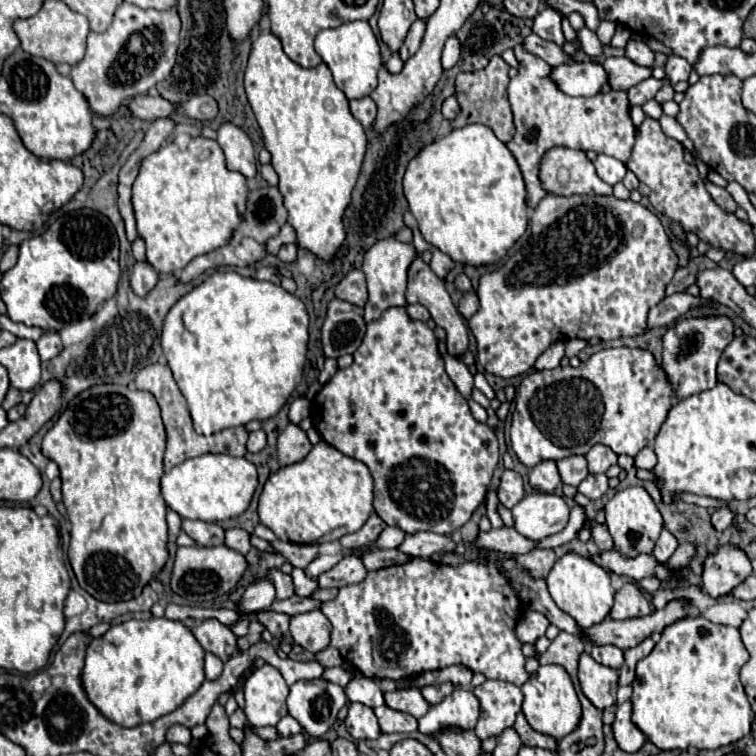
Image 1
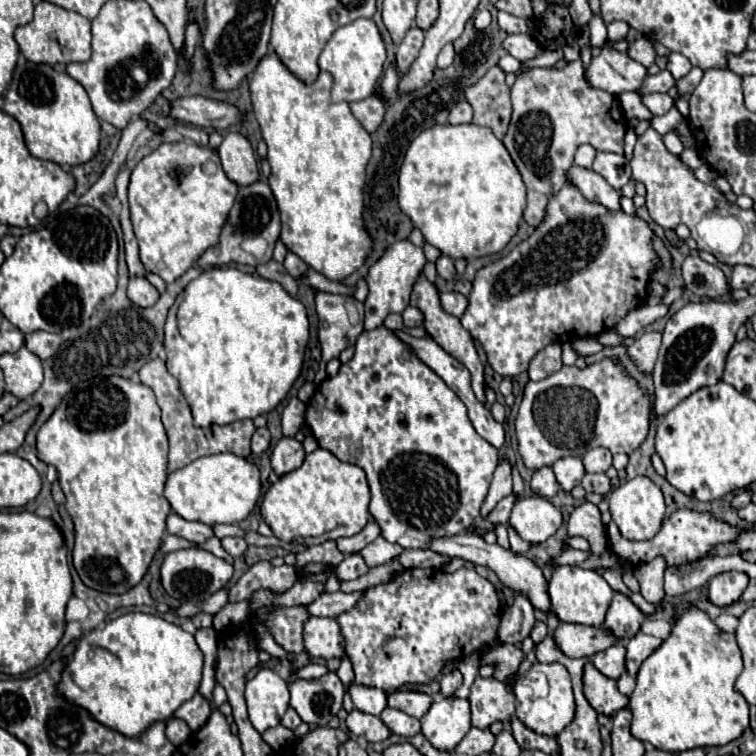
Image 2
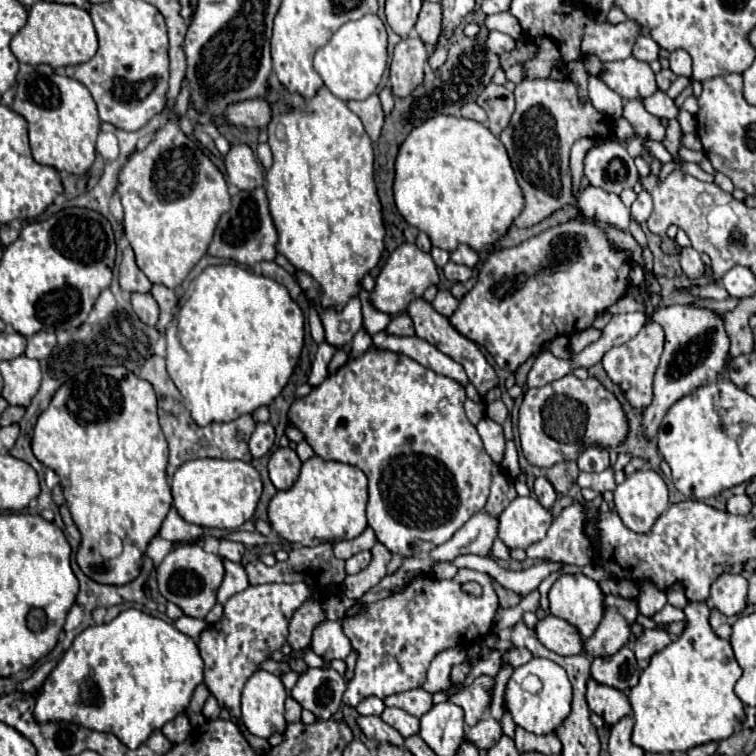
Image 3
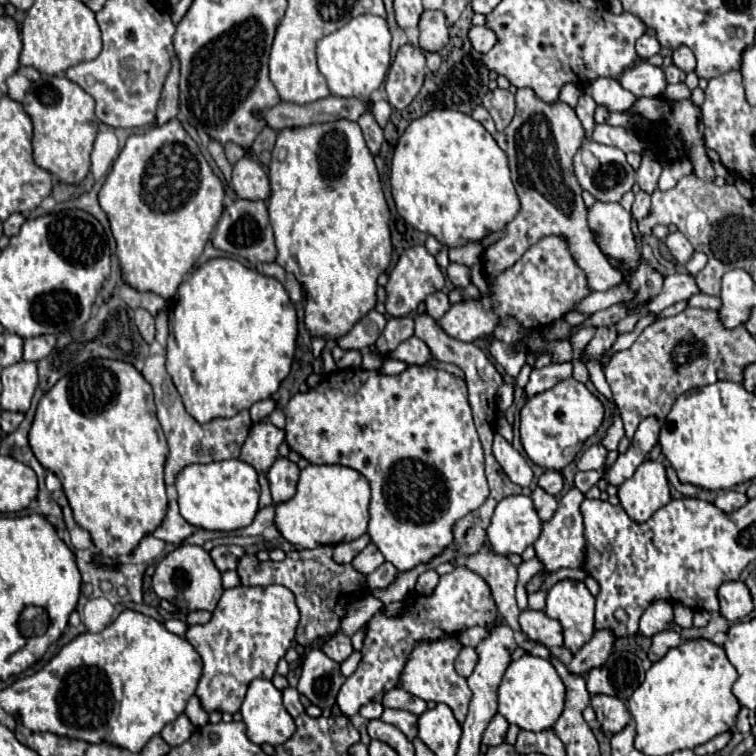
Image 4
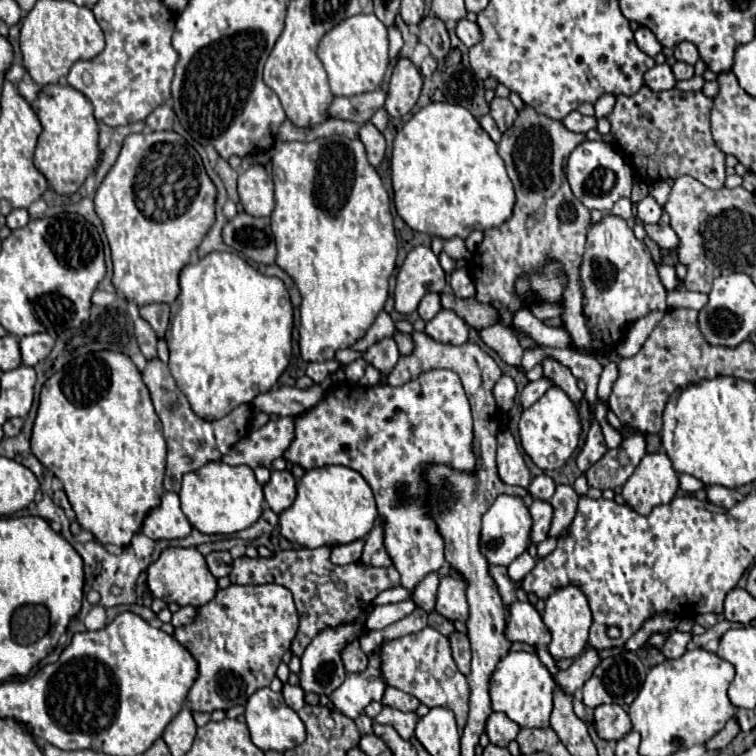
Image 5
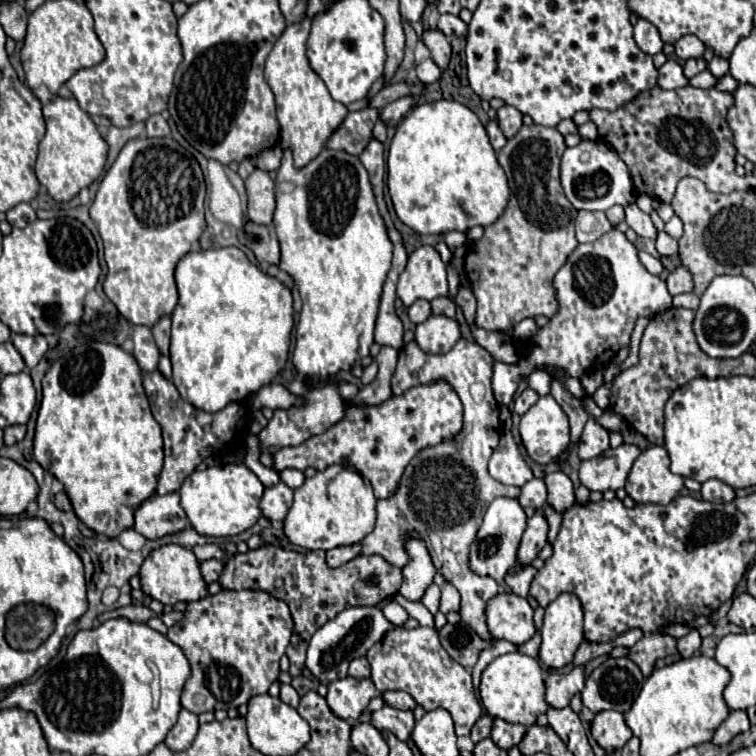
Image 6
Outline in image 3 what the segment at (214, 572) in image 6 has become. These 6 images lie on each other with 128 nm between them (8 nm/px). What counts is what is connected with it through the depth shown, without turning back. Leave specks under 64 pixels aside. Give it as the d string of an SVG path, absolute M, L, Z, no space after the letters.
M222 540L220 548L218 548L218 556L228 558L232 562L240 562L244 554L244 546L240 542L230 542L230 540Z

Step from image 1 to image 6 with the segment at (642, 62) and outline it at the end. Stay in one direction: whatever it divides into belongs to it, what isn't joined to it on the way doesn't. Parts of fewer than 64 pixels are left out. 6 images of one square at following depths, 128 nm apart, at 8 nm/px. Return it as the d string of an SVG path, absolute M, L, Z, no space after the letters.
M640 18L640 20L636 22L636 26L634 26L634 40L636 40L638 48L640 48L642 52L646 52L648 56L654 56L654 54L662 52L662 46L664 46L664 42L662 42L662 38L660 38L656 26L650 24L650 22L644 20L644 18Z

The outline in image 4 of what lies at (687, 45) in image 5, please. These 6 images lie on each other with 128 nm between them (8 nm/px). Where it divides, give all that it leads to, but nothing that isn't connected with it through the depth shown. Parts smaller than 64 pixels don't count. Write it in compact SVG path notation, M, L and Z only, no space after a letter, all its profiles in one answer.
M688 46L676 48L672 60L674 60L674 64L676 64L680 70L684 70L684 72L690 72L690 70L696 68L696 56L694 56L694 52L692 52Z

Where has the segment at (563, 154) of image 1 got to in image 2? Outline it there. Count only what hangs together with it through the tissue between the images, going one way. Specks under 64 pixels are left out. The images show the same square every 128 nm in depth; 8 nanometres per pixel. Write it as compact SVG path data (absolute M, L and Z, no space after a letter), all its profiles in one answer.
M572 166L568 170L568 182L578 186L586 200L598 202L612 212L620 210L620 194L600 174L580 166Z

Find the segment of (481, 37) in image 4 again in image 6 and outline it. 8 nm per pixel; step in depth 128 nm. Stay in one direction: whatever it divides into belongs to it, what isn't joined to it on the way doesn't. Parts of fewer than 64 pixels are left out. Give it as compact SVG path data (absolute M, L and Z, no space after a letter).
M442 14L440 18L438 18L438 30L442 32L442 34L446 34L446 36L452 36L452 34L456 34L456 36L466 36L466 24L458 18L458 16L452 16L452 14Z

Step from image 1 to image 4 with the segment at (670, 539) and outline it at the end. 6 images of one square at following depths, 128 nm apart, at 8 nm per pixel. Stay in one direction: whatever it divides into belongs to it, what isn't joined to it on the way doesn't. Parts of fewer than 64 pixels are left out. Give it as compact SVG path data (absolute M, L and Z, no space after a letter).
M658 600L640 618L638 634L652 638L654 634L664 632L664 630L672 630L672 628L674 628L674 610L672 610L672 604L664 602L664 600Z

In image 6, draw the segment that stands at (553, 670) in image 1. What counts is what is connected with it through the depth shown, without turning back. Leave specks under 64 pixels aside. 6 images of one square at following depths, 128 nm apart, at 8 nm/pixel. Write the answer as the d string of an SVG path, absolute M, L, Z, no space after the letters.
M512 652L494 658L480 676L480 700L486 712L494 718L502 718L506 722L516 722L524 726L532 726L536 722L538 714L544 714L548 710L548 704L544 700L544 680L542 680L542 668L538 660Z

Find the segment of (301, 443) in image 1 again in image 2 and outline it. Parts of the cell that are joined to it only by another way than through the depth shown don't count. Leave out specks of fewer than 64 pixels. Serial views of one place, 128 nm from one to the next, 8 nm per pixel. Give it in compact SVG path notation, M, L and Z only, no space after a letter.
M282 438L276 448L272 450L270 456L270 464L276 472L276 476L284 476L296 468L302 466L304 462L304 448L300 442L296 442L294 438Z

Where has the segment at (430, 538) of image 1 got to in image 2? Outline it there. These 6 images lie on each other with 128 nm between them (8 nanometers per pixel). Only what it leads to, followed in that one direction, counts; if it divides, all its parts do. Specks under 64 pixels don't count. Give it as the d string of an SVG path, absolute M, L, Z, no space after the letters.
M460 534L460 536L452 536L448 540L434 540L430 544L432 550L440 552L440 554L446 554L450 558L464 558L464 560L470 560L474 564L480 564L480 566L488 566L490 570L496 572L496 576L502 580L504 586L508 586L510 590L518 590L522 592L524 596L530 598L530 602L534 604L534 608L540 608L542 612L548 612L552 610L550 606L550 600L548 600L548 592L546 592L546 580L542 576L542 570L532 562L528 560L526 556L518 556L510 550L504 550L500 548L498 544L490 546L484 542L484 538L480 536L470 536L470 534Z

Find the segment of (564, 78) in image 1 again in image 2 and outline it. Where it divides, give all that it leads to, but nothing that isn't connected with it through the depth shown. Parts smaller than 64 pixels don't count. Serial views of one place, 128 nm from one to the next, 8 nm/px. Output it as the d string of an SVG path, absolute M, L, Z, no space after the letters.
M604 44L600 56L592 58L586 76L592 88L602 88L614 96L620 96L622 92L638 92L648 76L648 70L628 54L616 52Z

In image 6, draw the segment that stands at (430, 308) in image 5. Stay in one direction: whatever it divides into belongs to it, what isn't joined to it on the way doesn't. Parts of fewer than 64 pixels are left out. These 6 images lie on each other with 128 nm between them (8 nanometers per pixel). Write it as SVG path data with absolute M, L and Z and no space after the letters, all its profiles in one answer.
M416 300L416 302L408 308L408 318L410 318L414 324L424 322L428 316L430 316L430 302L428 302L428 300Z

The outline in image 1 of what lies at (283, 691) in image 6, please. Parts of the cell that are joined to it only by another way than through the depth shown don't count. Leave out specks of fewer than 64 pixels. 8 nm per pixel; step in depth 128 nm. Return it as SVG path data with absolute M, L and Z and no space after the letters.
M288 714L288 716L284 716L284 718L276 724L276 730L280 732L280 736L292 736L292 734L302 732L302 726Z

